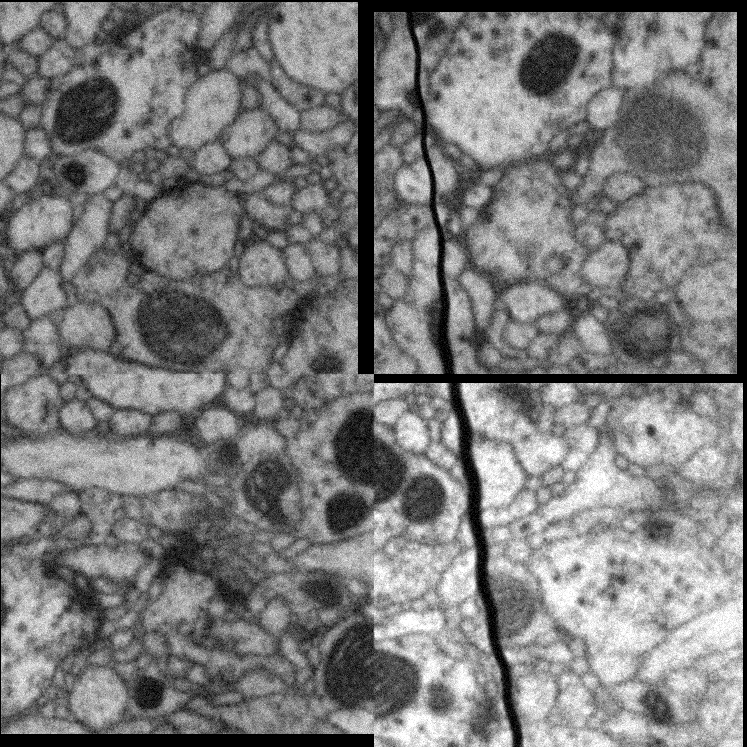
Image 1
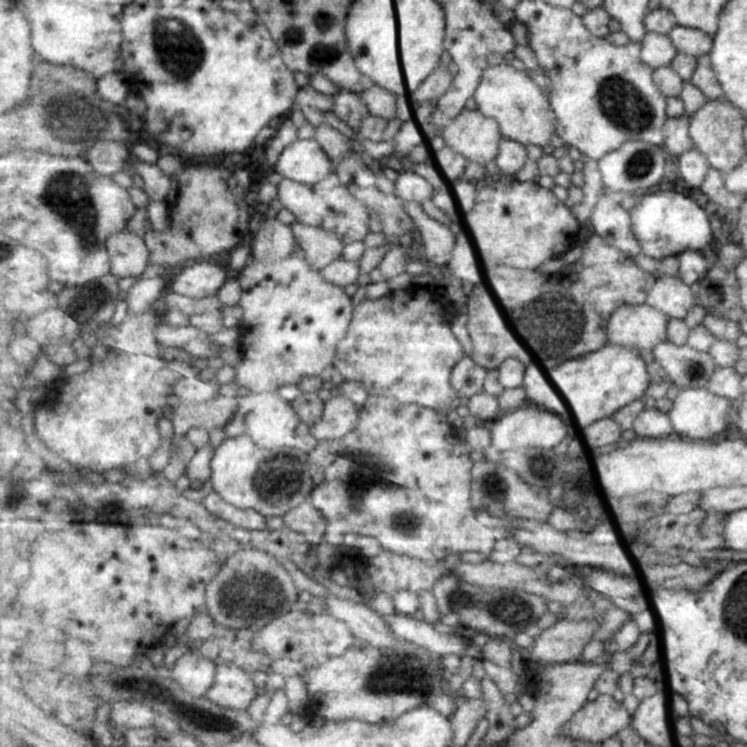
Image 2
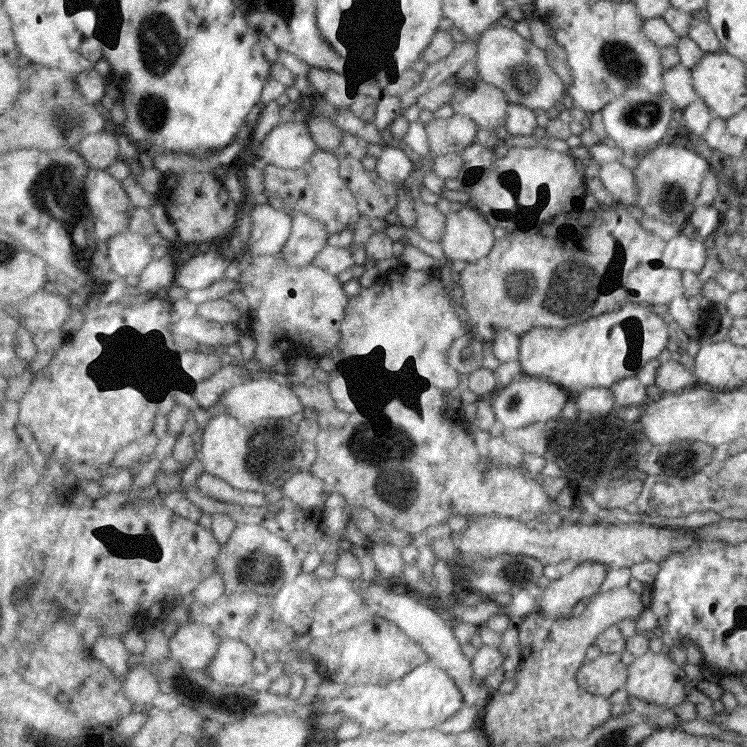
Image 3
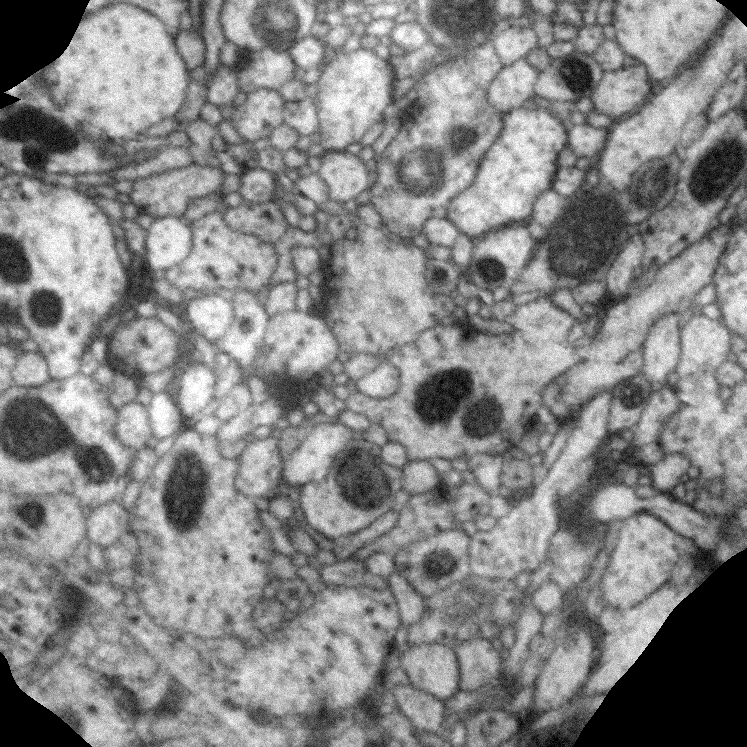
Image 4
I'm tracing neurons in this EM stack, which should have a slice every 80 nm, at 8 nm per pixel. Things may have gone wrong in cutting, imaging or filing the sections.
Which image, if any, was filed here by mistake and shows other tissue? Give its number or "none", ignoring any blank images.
none

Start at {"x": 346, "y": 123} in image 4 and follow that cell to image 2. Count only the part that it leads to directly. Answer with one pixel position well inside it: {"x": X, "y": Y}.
{"x": 519, "y": 226}

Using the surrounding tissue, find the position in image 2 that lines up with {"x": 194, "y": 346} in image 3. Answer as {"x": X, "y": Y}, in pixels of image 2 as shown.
{"x": 188, "y": 356}

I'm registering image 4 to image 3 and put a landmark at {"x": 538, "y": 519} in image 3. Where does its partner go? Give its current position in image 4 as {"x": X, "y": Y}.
{"x": 587, "y": 334}

